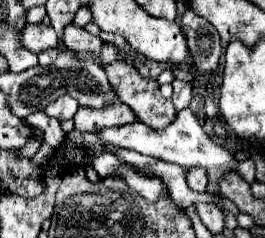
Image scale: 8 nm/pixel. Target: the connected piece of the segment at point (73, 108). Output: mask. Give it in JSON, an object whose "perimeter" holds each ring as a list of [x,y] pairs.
{"perimeter":[[[64,95],[64,97],[58,97],[56,101],[52,101],[44,113],[50,115],[50,117],[56,117],[58,121],[64,121],[64,119],[72,119],[74,113],[78,111],[78,103],[76,99],[72,99],[70,95]]]}

